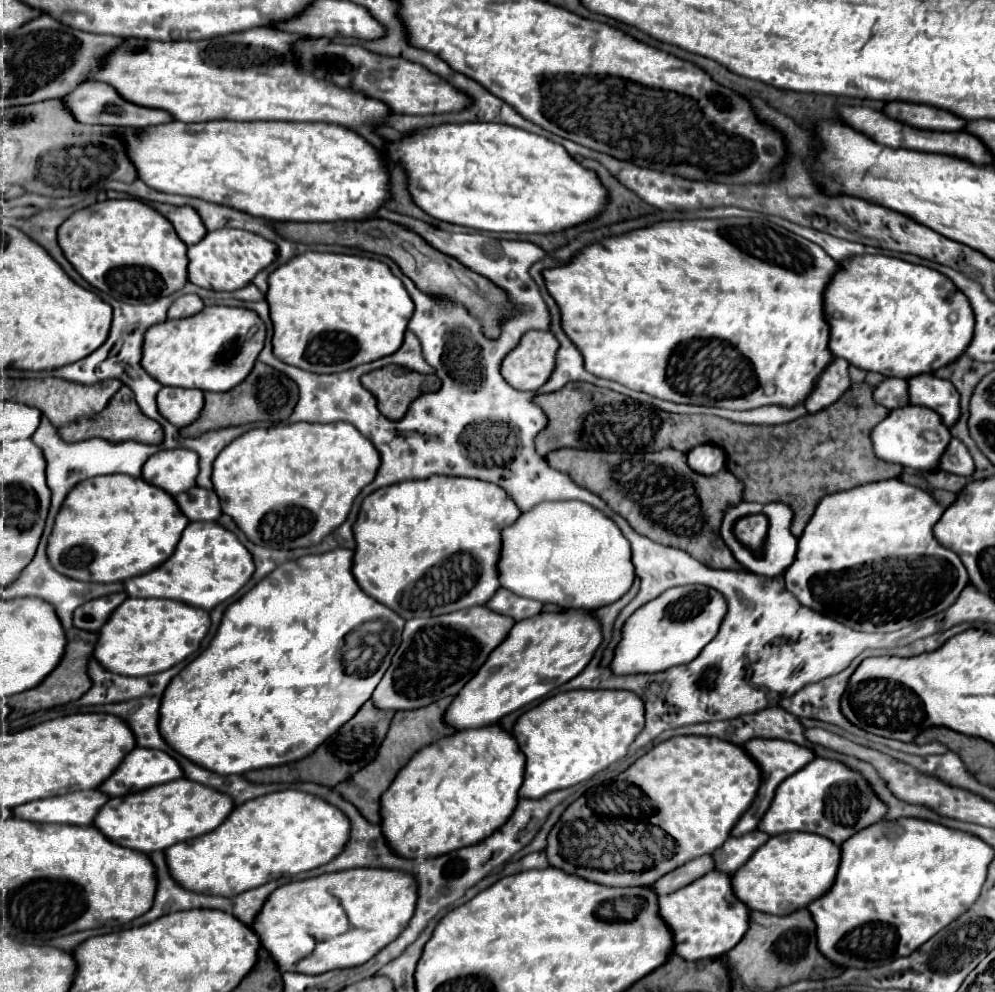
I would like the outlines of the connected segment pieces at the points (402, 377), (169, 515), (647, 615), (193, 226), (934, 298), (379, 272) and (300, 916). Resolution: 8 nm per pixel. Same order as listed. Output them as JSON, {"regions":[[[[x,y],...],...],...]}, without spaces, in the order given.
{"regions":[[[[399,365],[375,369],[363,375],[361,383],[369,393],[373,393],[379,411],[391,421],[403,419],[409,405],[419,395],[441,389],[441,379],[437,375],[419,375]]],[[[101,475],[77,485],[63,501],[47,543],[51,567],[85,583],[115,583],[143,575],[175,551],[187,517],[163,489],[129,475]]],[[[685,585],[667,589],[625,621],[621,629],[621,641],[615,647],[609,667],[615,675],[637,675],[661,673],[675,665],[687,665],[709,641],[715,639],[725,613],[725,597],[711,587]]],[[[155,203],[157,211],[161,211],[175,227],[179,239],[185,243],[185,245],[195,245],[197,241],[201,241],[207,233],[199,213],[191,207],[191,205],[183,205],[183,207],[177,207],[177,205],[165,205],[165,203]]],[[[863,255],[863,257],[853,257],[853,259],[847,259],[845,263],[841,263],[841,269],[833,275],[833,279],[825,291],[825,317],[831,327],[829,351],[835,357],[843,357],[845,361],[849,361],[851,365],[855,365],[859,369],[875,371],[885,377],[899,377],[899,379],[911,379],[911,377],[917,377],[923,373],[935,373],[943,365],[951,365],[951,361],[957,361],[963,355],[963,349],[967,349],[967,345],[971,345],[971,333],[975,333],[975,327],[973,327],[975,317],[971,313],[971,303],[967,301],[967,297],[963,297],[963,293],[959,293],[959,289],[955,289],[953,281],[949,281],[947,277],[939,275],[937,271],[933,271],[929,267],[913,265],[913,263],[885,257],[885,255]]],[[[303,253],[269,277],[273,353],[311,373],[343,373],[387,357],[403,345],[415,305],[403,281],[377,259],[339,253]]],[[[351,869],[329,873],[305,881],[293,881],[291,885],[277,887],[257,913],[251,929],[255,931],[261,947],[271,953],[281,973],[327,973],[331,969],[357,967],[367,963],[375,953],[389,945],[409,923],[417,901],[417,883],[411,875],[385,871],[385,869]]]]}

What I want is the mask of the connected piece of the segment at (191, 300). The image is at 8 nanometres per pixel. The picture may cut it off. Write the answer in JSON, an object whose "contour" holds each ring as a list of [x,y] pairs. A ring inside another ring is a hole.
{"contour":[[[183,295],[183,297],[179,297],[179,299],[169,307],[167,317],[169,317],[169,319],[191,317],[191,315],[197,315],[203,307],[205,307],[205,305],[203,305],[201,297],[197,297],[197,295]]]}

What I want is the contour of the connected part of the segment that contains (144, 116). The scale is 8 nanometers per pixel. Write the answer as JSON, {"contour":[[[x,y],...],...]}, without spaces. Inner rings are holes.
{"contour":[[[87,81],[79,85],[71,95],[65,97],[73,117],[81,123],[87,125],[111,125],[111,127],[149,127],[149,125],[161,125],[171,121],[171,113],[161,111],[161,109],[151,109],[151,107],[141,107],[131,101],[125,101],[125,97],[119,97],[111,85],[103,85],[101,81]]]}

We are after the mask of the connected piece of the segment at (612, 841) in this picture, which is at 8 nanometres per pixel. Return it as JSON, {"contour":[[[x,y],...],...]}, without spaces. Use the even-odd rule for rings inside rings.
{"contour":[[[673,737],[655,745],[613,781],[591,787],[577,801],[573,801],[551,829],[545,853],[553,867],[593,883],[611,887],[653,885],[659,877],[681,867],[683,863],[719,849],[719,845],[729,839],[739,817],[751,807],[757,789],[759,767],[741,745],[719,741],[719,737]],[[651,825],[671,835],[671,839],[663,841],[653,837]]]}

